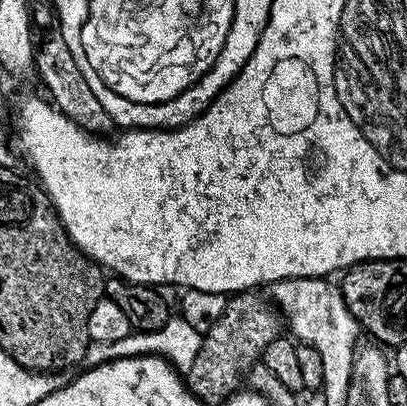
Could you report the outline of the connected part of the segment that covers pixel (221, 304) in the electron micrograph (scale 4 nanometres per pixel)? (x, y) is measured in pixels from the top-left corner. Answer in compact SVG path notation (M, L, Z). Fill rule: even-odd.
M199 291L189 297L191 299L186 303L187 320L172 317L163 327L157 327L154 331L135 330L128 337L123 337L121 341L91 343L86 348L85 362L90 365L97 365L110 363L113 359L127 359L137 355L158 355L165 359L175 371L184 373L191 368L192 361L195 360L196 353L200 350L203 333L221 317L227 303L226 295L210 295L206 291Z

